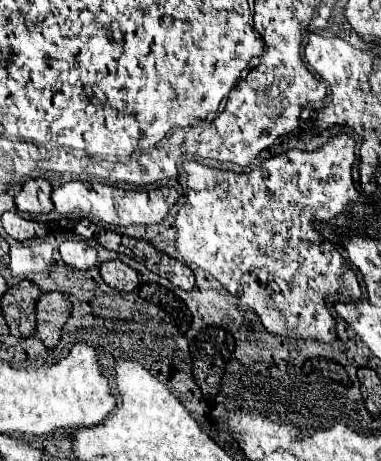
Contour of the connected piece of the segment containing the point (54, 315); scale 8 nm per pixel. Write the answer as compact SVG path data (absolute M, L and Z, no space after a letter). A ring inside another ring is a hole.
M50 292L40 296L36 306L36 324L38 324L38 336L46 348L56 348L70 312L72 304L66 294Z

